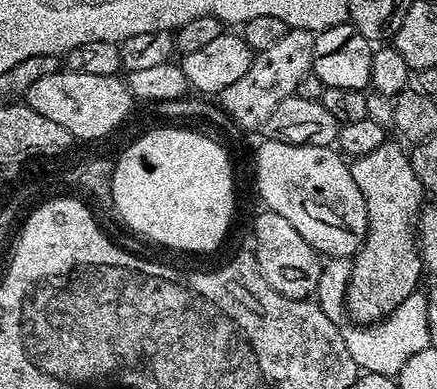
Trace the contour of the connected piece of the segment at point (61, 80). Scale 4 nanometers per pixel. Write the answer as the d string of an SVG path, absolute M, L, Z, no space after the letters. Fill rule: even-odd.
M60 70L39 78L23 100L31 110L69 130L78 141L103 139L128 118L135 105L128 83L120 75L104 76L70 70Z

